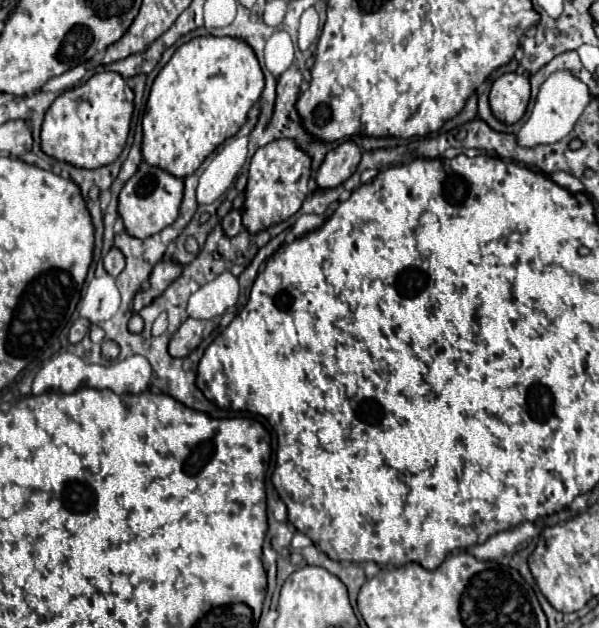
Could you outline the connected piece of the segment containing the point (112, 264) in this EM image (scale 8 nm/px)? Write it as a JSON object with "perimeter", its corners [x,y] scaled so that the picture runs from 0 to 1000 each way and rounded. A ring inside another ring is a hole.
{"perimeter":[[[184,396],[174,409],[174,428],[180,438],[197,441],[197,435],[207,428],[207,406],[197,396]]]}

